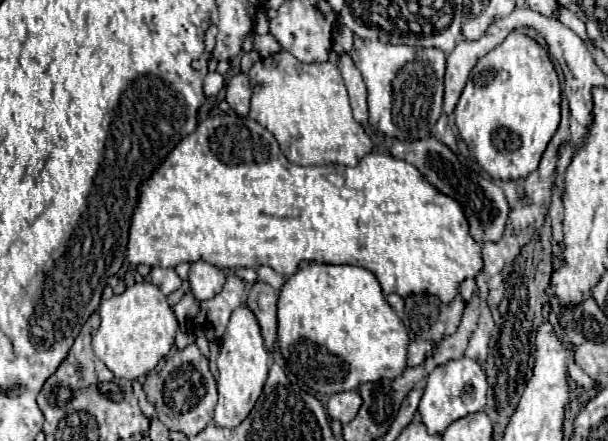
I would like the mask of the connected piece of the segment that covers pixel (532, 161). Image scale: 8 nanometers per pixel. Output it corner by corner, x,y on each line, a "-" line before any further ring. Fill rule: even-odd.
512,31
474,65
454,115
458,135
492,179
530,175
560,125
560,79
548,51
522,31

